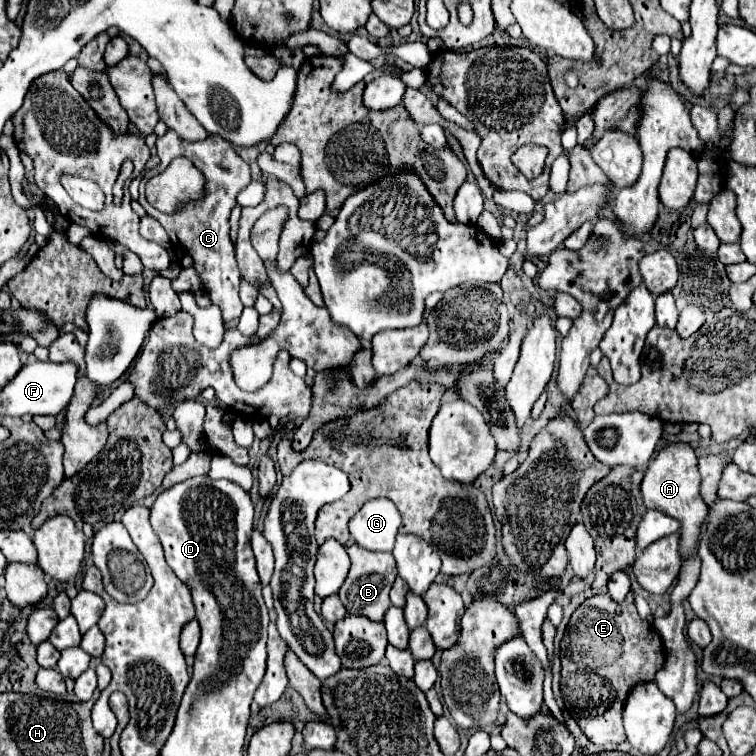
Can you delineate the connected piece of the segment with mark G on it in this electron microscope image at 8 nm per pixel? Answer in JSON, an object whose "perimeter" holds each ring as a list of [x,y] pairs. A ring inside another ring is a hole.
{"perimeter":[[[371,499],[349,521],[349,531],[369,551],[391,551],[399,525],[401,515],[389,499]]]}

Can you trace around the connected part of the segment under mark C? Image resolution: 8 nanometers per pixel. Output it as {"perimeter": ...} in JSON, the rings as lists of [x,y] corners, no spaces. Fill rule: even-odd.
{"perimeter":[[[167,131],[163,137],[157,139],[157,155],[161,159],[159,167],[147,171],[141,179],[141,195],[139,195],[139,203],[147,209],[147,215],[155,217],[163,229],[167,231],[167,235],[171,237],[171,243],[177,251],[189,255],[193,259],[193,269],[199,273],[199,277],[203,279],[205,291],[211,297],[211,303],[215,303],[221,311],[223,311],[223,321],[225,323],[233,323],[235,319],[239,319],[241,311],[243,311],[243,303],[239,299],[239,281],[241,281],[241,273],[235,261],[235,249],[233,243],[229,239],[229,213],[235,207],[235,197],[241,189],[245,189],[251,181],[249,175],[249,165],[233,151],[231,145],[227,145],[227,141],[223,141],[223,137],[207,137],[203,141],[197,143],[189,143],[181,137],[177,137],[175,131]],[[179,155],[201,159],[201,165],[197,165],[199,169],[203,169],[203,175],[207,179],[205,185],[205,199],[203,199],[203,217],[167,217],[165,213],[155,211],[145,197],[145,185],[151,177],[155,177],[157,173],[165,171],[165,167]]]}

